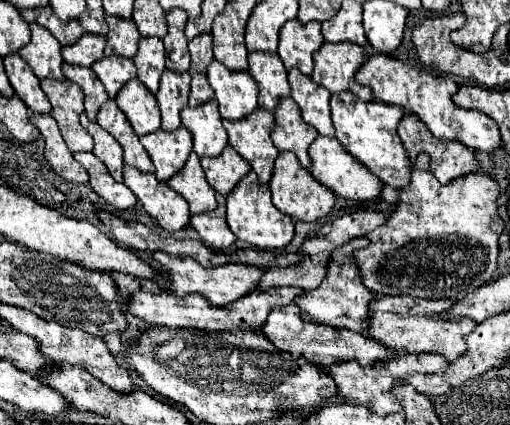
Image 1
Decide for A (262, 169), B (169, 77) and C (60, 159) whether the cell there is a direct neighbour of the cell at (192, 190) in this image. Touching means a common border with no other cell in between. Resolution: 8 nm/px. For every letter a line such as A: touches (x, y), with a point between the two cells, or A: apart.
A: apart
B: apart
C: apart

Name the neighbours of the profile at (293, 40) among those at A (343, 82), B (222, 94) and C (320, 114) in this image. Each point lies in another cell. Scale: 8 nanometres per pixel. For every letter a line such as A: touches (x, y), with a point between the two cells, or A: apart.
A: touches (313, 58)
B: apart
C: touches (300, 71)

